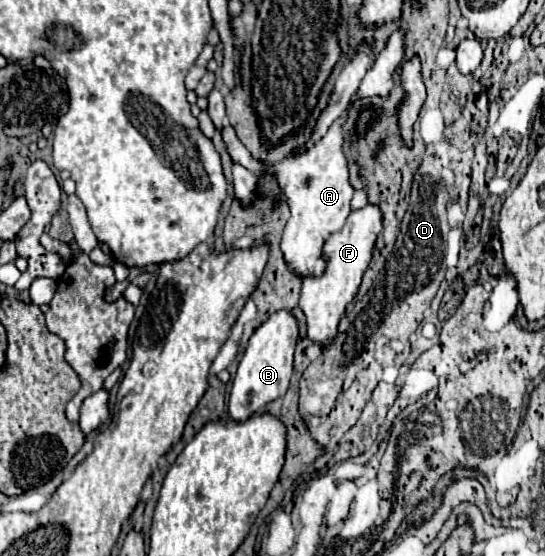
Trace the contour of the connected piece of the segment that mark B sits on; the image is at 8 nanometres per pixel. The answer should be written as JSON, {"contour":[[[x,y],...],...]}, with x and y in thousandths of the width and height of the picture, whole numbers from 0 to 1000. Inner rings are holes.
{"contour":[[[505,559],[486,581],[479,581],[453,613],[450,635],[435,660],[420,710],[420,746],[431,757],[450,757],[464,743],[479,739],[494,721],[516,714],[538,671],[538,635],[549,610],[549,577],[530,559]]]}

